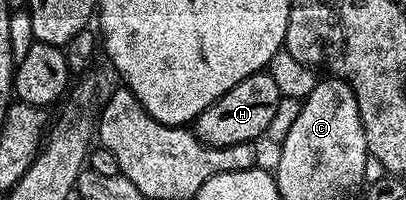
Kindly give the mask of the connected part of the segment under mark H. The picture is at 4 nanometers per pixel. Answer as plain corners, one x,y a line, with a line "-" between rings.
264,70
257,72
255,75
237,82
233,90
229,90
221,98
217,98
193,121
193,131
204,144
214,148
224,148
234,144
249,144
258,141
258,136
262,137
267,131
267,127
273,121
273,116
281,112
281,95
277,82
270,71

